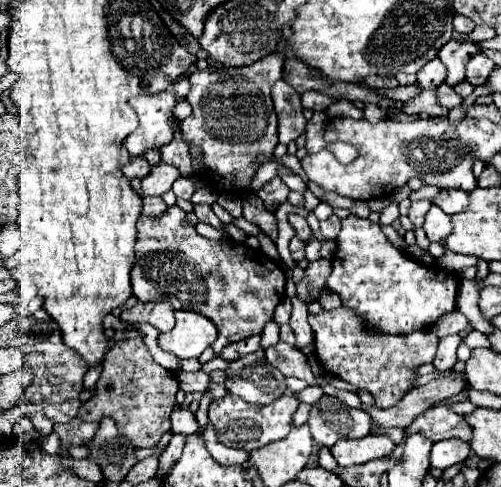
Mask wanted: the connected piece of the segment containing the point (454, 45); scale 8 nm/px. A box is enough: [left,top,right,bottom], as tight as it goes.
[439,39,481,87]

